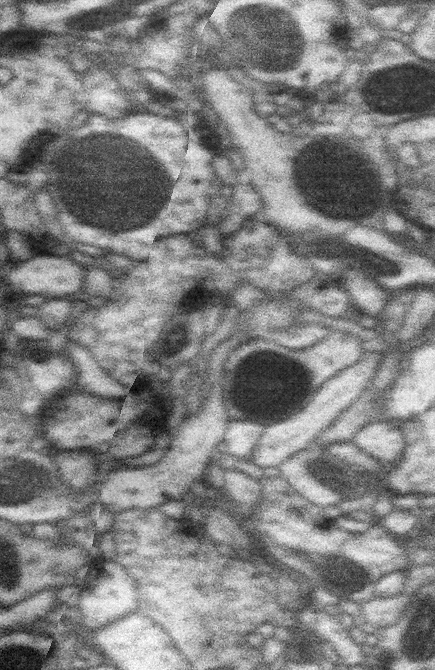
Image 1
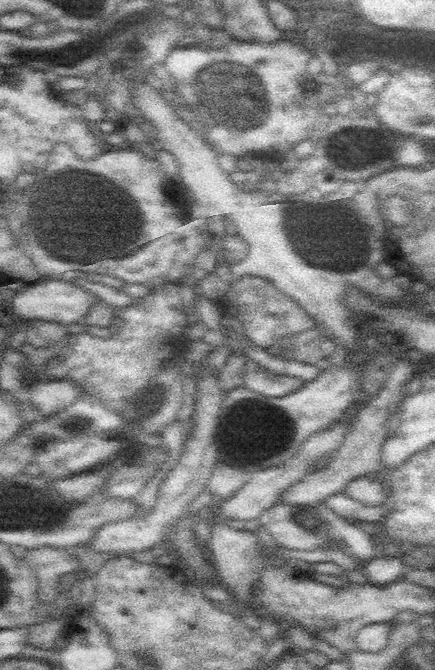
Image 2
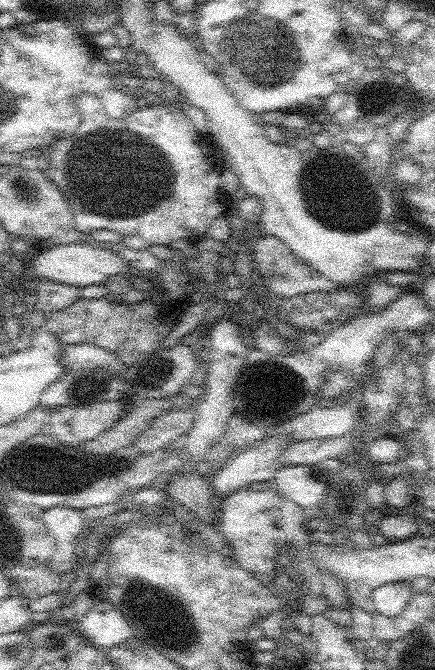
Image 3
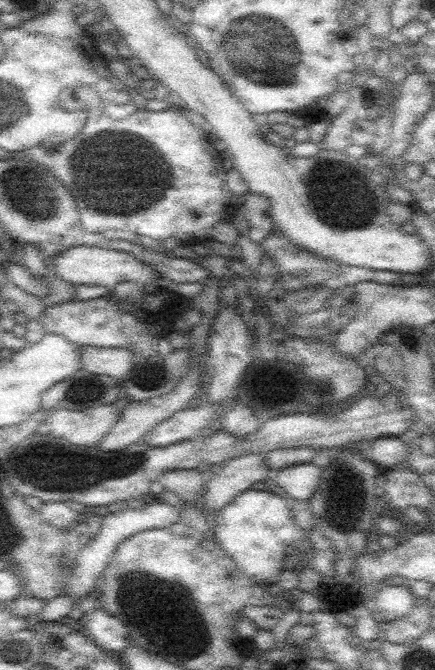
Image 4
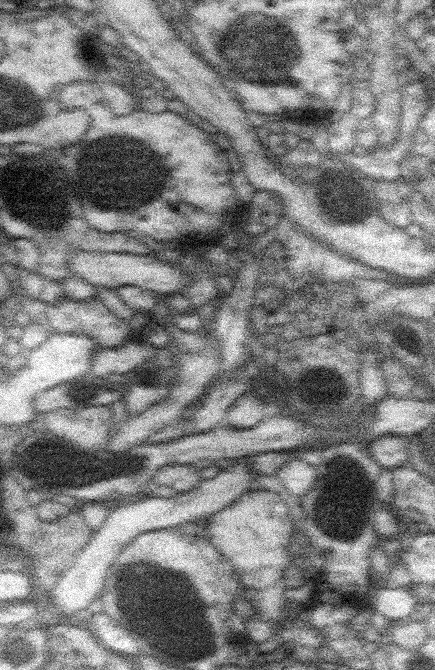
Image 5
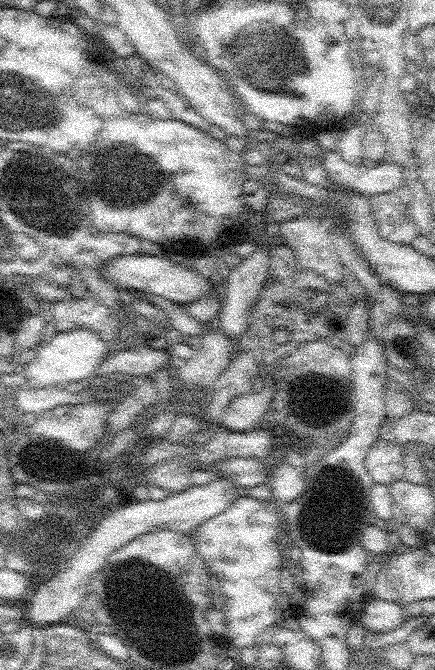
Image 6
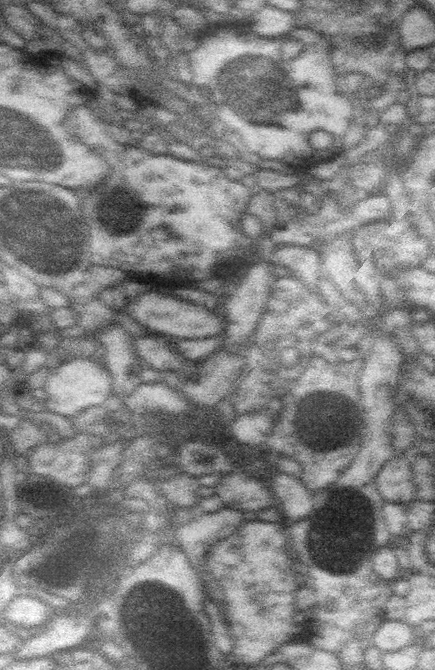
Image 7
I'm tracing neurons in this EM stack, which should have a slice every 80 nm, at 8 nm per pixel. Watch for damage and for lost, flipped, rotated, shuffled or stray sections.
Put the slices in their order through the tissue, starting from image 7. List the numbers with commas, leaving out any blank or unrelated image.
7, 6, 5, 4, 3, 2, 1

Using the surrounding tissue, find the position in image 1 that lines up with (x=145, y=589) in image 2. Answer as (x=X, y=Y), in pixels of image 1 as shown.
(x=163, y=541)

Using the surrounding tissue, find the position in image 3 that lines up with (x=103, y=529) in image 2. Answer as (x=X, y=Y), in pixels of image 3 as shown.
(x=117, y=491)

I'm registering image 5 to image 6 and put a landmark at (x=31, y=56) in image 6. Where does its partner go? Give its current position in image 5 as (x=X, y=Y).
(x=23, y=57)

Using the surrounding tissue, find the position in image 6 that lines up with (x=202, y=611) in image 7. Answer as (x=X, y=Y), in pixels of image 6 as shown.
(x=190, y=588)

